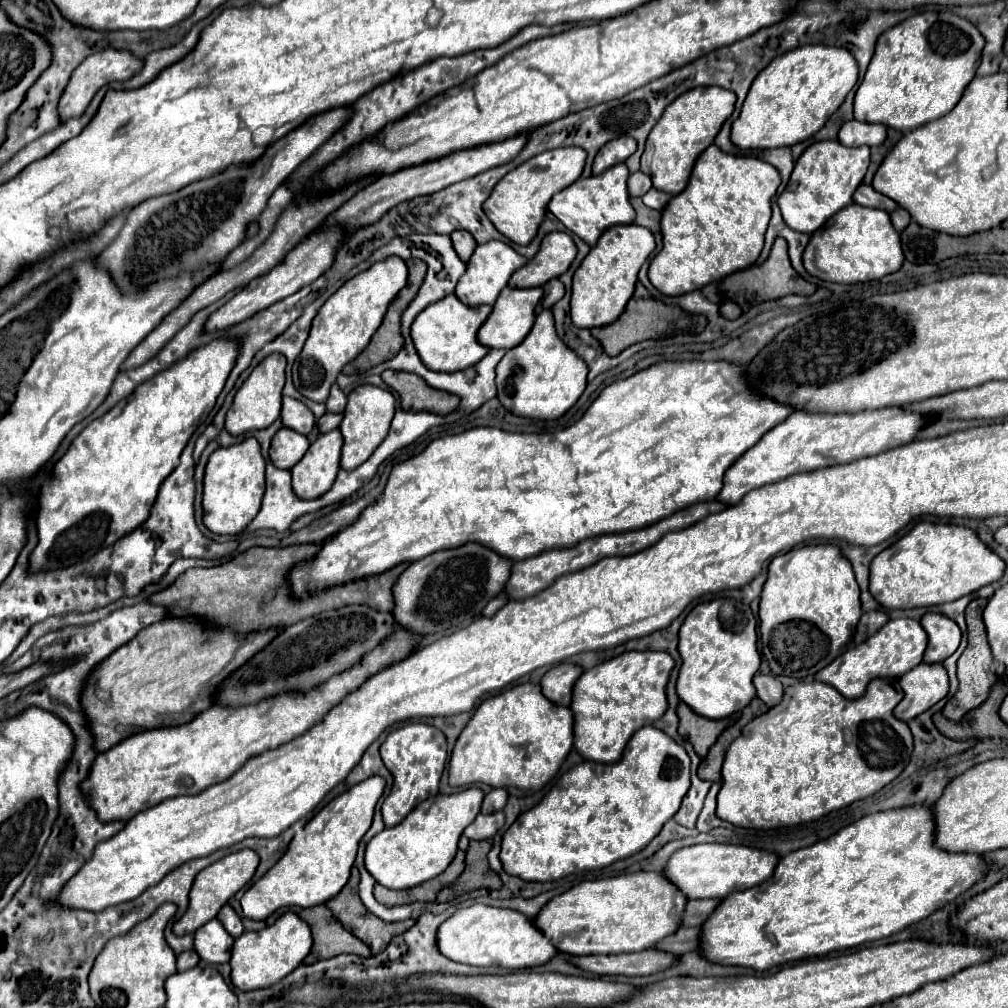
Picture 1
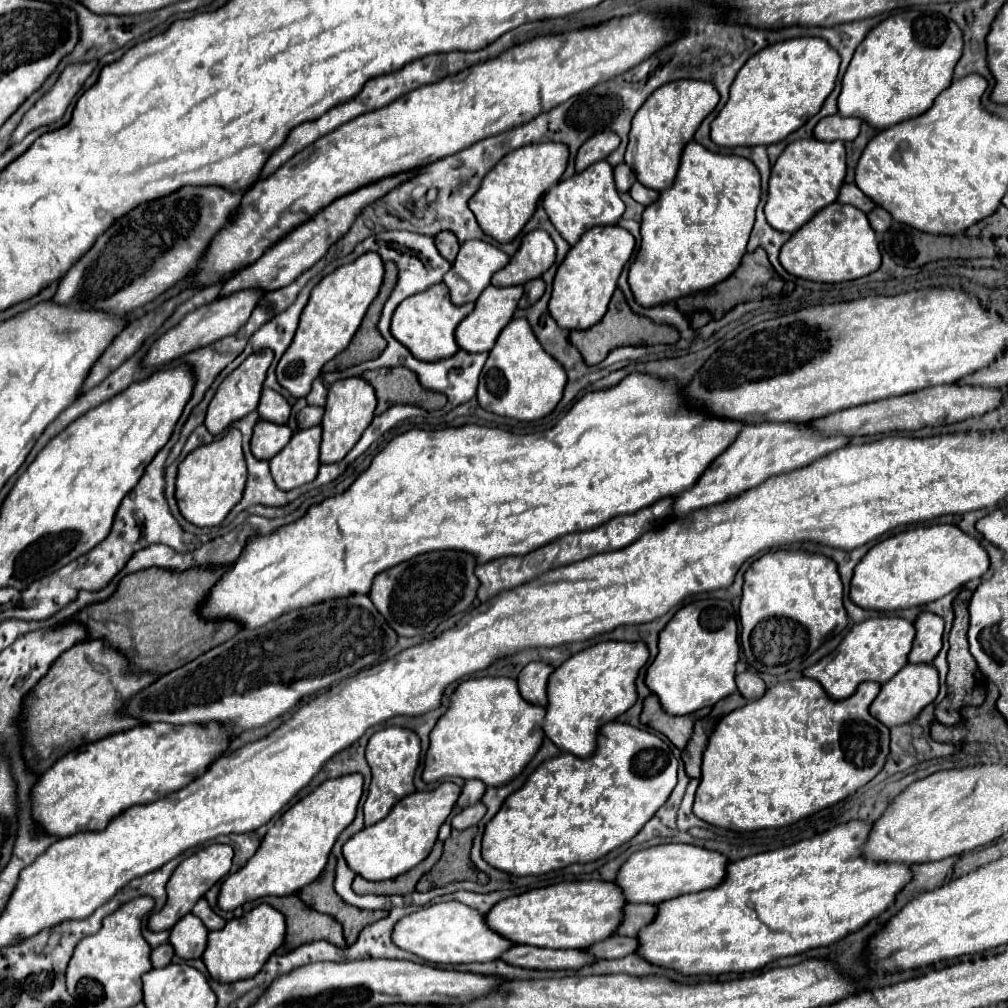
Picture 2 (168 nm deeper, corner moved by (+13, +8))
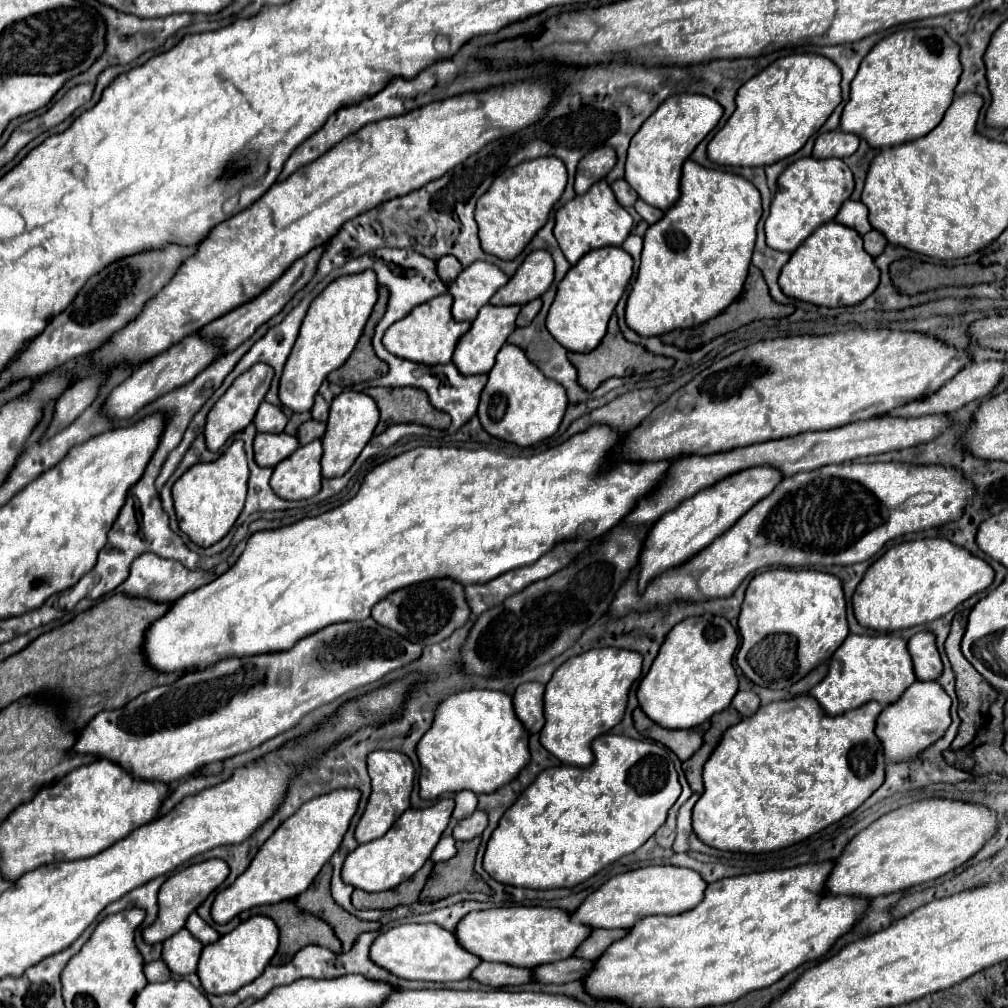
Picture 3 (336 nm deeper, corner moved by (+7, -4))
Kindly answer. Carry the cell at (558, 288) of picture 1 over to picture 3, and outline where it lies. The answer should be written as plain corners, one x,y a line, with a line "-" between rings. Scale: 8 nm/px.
534,299
534,301
526,303
526,305
522,305
522,311
520,311
518,319
516,319
516,325
518,325
518,327
526,327
526,325
538,315
540,307
542,307
542,301
540,301
540,299

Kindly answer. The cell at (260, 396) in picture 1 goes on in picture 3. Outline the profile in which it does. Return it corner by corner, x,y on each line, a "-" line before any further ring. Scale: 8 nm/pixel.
258,363
256,367
248,369
244,375
240,375
232,385
230,389
218,399
218,403
212,407
212,411
208,413
208,421
206,421
206,429
204,429
204,435
206,435
206,445
210,451
218,451
234,433
246,429
260,403
264,401
264,395
268,393
270,389
270,383
272,383
272,377
274,377
274,371
272,367
268,367
266,363

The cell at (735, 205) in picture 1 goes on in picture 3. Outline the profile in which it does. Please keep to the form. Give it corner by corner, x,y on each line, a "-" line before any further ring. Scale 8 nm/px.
688,159
682,167
682,183
680,183
680,199
674,203
674,207
670,207
664,217
656,223
650,225
646,235
644,235
644,251
642,251
642,263
636,275
636,283
630,289
630,297
626,303
626,323
628,327
632,327
636,333
644,335
644,337
652,337
652,335
662,335
668,333
672,329
686,329
686,327
694,327
700,325
704,321
708,321
710,317
716,317
718,313
722,313
742,291
744,279
748,275
748,267
750,267
750,259
752,259
752,251
754,251
754,243
756,243
756,225
762,217
762,201
760,201
760,193
758,189
744,177
740,175
732,175
732,173
724,173
724,171
716,171
716,169
708,169
698,165
696,161

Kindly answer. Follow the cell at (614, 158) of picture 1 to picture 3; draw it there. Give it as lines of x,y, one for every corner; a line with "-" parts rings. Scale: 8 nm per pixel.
608,145
598,147
588,155
584,155
576,171
576,185
574,185
576,193
580,195
586,193
592,187
592,183
604,179
614,165
616,165
616,151

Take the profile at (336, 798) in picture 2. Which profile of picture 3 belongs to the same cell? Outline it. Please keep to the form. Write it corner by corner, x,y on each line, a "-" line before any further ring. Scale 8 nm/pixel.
336,789
304,803
260,847
250,867
230,887
226,887
216,895
212,905
214,921
228,923
230,919
234,919
238,913
246,909
290,901
296,899
302,891
306,891
316,879
316,875
320,873
320,869
338,851
350,827
350,821
358,811
358,803
360,803
360,791
352,791
352,789

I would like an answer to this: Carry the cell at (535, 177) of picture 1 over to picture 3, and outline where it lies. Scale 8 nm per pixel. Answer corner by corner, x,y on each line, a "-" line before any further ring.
540,157
524,161
512,169
506,169
504,175
496,177
492,187
478,199
476,205
476,223
482,249
498,259
510,261
522,253
540,227
548,221
548,215
566,187
566,167
562,159

